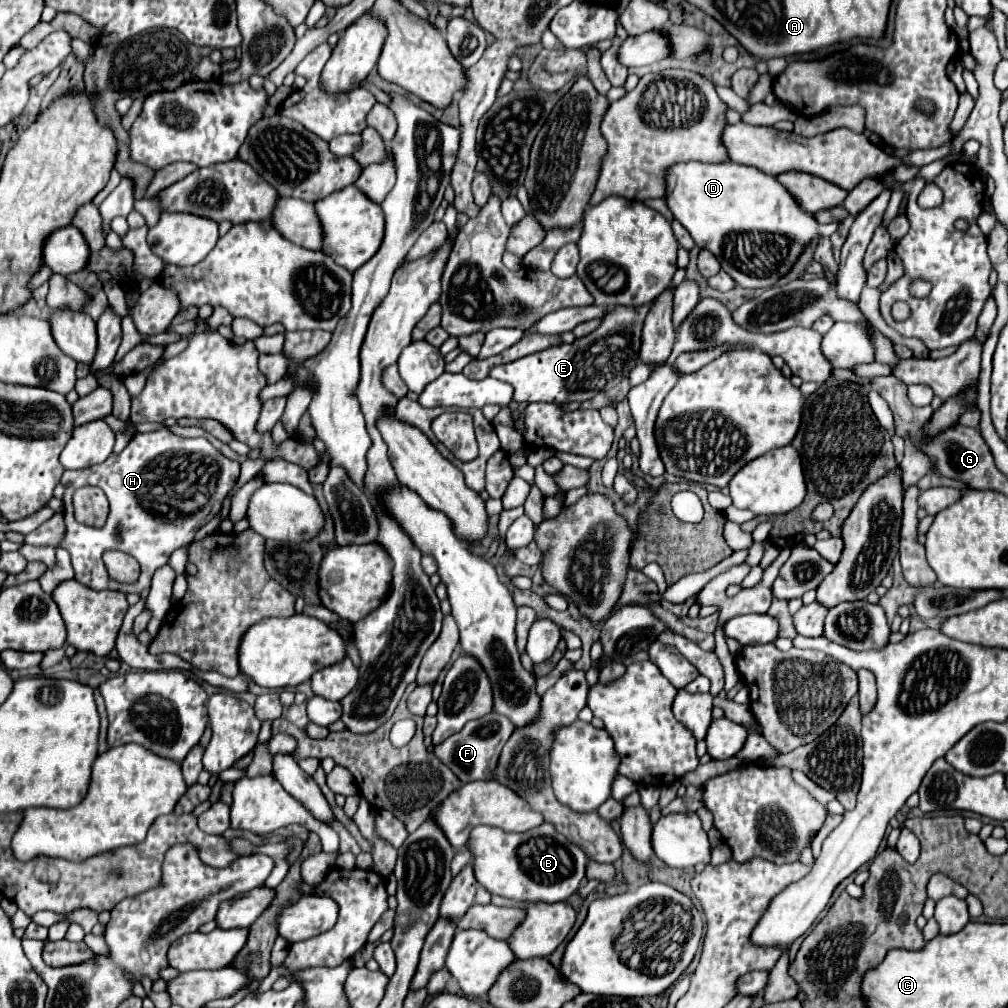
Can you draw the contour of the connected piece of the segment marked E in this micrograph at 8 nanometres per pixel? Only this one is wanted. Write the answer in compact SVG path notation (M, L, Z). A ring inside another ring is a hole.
M644 304L640 308L612 306L610 310L606 310L604 318L600 318L600 326L592 334L576 338L572 344L558 344L548 350L524 356L516 362L496 366L490 370L490 376L512 384L516 402L566 404L594 398L598 392L604 392L612 384L612 380L614 386L618 386L636 366L642 344L642 324L648 310L650 304Z

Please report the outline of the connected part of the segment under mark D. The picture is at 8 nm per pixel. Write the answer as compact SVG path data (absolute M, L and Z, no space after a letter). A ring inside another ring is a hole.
M688 162L672 166L668 174L668 206L674 218L680 220L682 226L692 234L696 244L710 250L718 258L724 272L728 272L738 286L752 290L772 288L792 270L792 266L812 240L830 236L838 228L838 224L818 224L818 220L800 206L800 202L776 180L776 176L734 162Z

